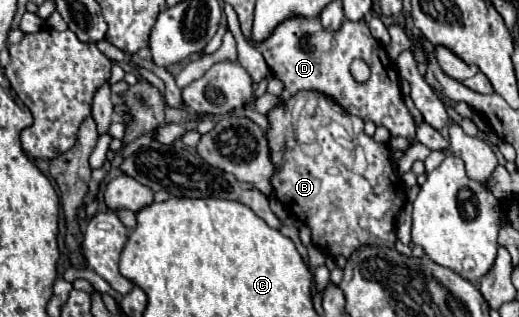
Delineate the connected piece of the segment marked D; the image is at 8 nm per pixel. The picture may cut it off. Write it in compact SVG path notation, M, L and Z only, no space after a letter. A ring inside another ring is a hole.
M292 17L280 23L266 41L252 41L252 45L264 55L272 75L284 83L280 101L286 101L300 89L316 89L336 99L348 113L388 127L394 137L402 135L414 141L414 119L402 101L398 69L394 69L386 49L372 37L366 21L344 21L340 31L328 33L322 29L318 17ZM356 57L364 59L370 67L370 79L364 83L358 83L350 73L350 63Z

